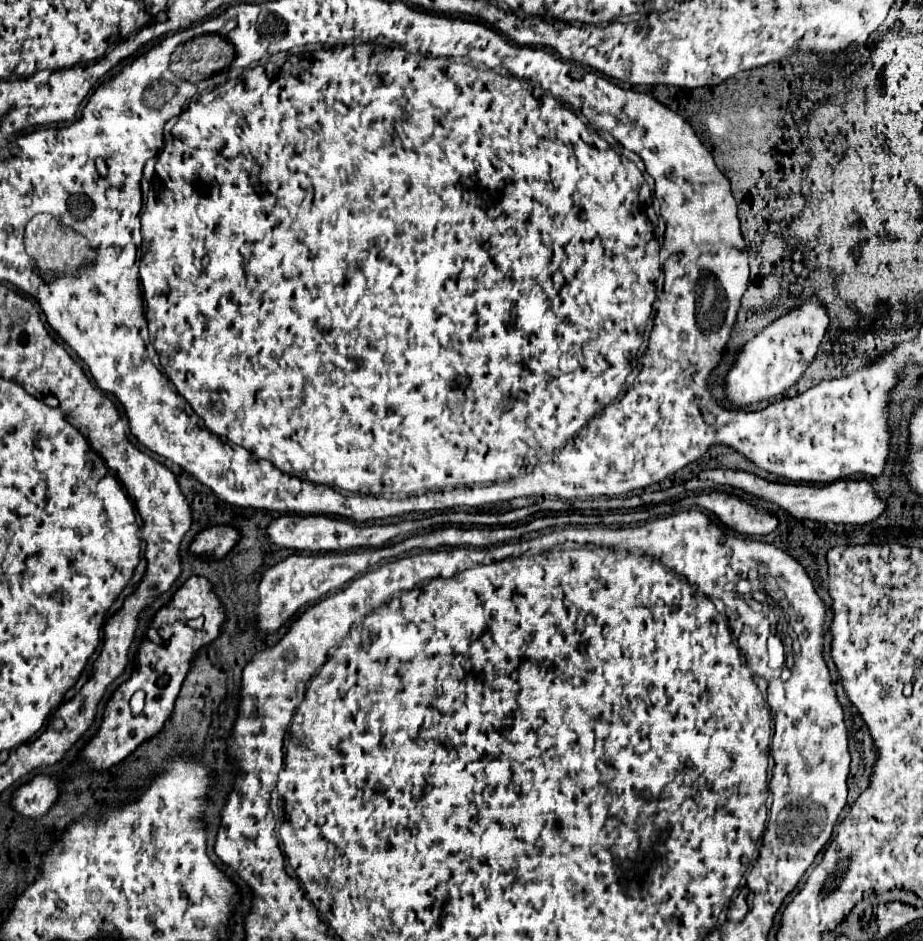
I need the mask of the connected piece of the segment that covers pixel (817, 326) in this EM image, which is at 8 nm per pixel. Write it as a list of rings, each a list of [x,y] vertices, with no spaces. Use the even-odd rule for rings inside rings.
[[[813,295],[799,307],[771,321],[753,339],[749,339],[739,349],[735,363],[731,365],[725,377],[725,399],[731,403],[731,407],[747,409],[751,405],[771,401],[789,387],[793,387],[801,379],[805,369],[813,363],[827,325],[827,307],[817,295]]]

